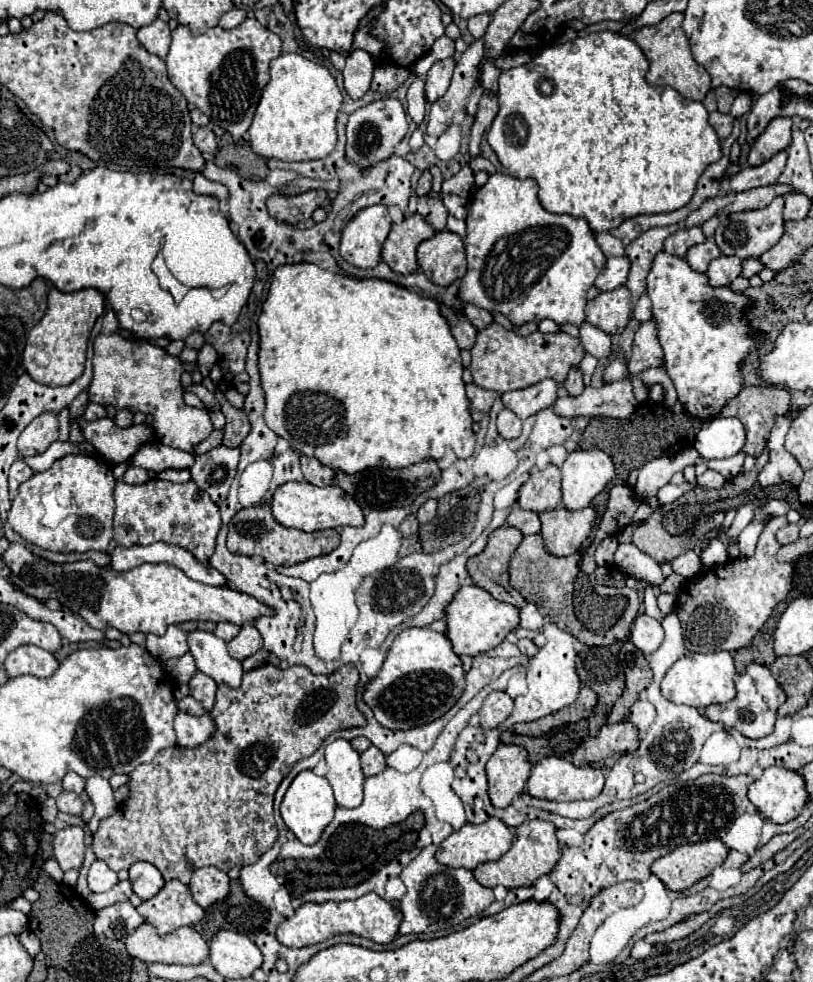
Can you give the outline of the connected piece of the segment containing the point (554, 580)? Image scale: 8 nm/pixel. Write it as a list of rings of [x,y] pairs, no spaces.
[[[598,531],[596,537],[594,537],[594,541],[592,541],[585,552],[579,550],[574,553],[574,555],[568,555],[568,557],[552,557],[552,555],[544,549],[542,543],[536,543],[536,535],[528,535],[528,537],[520,543],[520,547],[516,549],[516,553],[514,553],[512,561],[510,561],[510,583],[512,583],[512,587],[516,587],[516,589],[526,597],[526,601],[536,603],[546,621],[556,623],[562,631],[568,631],[568,633],[572,633],[576,639],[580,639],[582,643],[594,645],[594,647],[612,645],[612,643],[616,643],[616,641],[620,641],[620,639],[626,639],[626,637],[630,635],[630,627],[632,627],[632,623],[634,623],[634,619],[636,619],[640,607],[639,596],[634,589],[626,587],[624,593],[618,593],[618,595],[622,595],[628,599],[628,605],[624,613],[622,613],[622,617],[618,619],[618,623],[616,623],[614,627],[610,627],[610,631],[604,633],[604,635],[596,635],[596,633],[588,631],[586,627],[582,627],[582,623],[580,623],[580,621],[576,619],[576,615],[574,615],[572,593],[574,593],[574,579],[576,579],[579,572],[583,572],[589,576],[594,590],[600,596],[606,596],[606,589],[624,589],[624,587],[614,588],[598,586],[594,578],[594,572],[597,568],[595,551],[600,543],[602,543],[602,539],[608,537],[608,535],[618,535],[618,531]]]

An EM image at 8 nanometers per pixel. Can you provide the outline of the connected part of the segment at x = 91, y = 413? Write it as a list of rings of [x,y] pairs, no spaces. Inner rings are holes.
[[[88,403],[86,411],[84,411],[84,419],[86,421],[96,421],[96,419],[102,419],[102,417],[106,417],[106,409],[98,403]]]

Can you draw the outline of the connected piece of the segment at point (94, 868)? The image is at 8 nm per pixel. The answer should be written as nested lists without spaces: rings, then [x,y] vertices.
[[[96,859],[88,869],[88,887],[94,893],[104,893],[118,883],[118,873],[112,871],[104,861]]]

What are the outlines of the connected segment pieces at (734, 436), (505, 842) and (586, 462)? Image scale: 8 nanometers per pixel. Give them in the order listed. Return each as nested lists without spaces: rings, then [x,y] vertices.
[[[716,417],[700,429],[694,447],[706,459],[724,459],[742,451],[746,431],[736,417]]]
[[[492,817],[488,819],[486,823],[480,823],[480,825],[472,825],[472,823],[466,823],[462,829],[454,831],[450,837],[446,837],[442,841],[442,845],[438,847],[438,853],[436,853],[436,859],[442,863],[442,865],[448,865],[448,867],[464,867],[464,869],[476,869],[480,863],[486,863],[486,861],[496,861],[500,859],[510,847],[512,847],[512,829]]]
[[[576,449],[568,455],[562,473],[564,505],[570,511],[588,507],[590,501],[606,489],[616,475],[612,459],[600,449]]]

